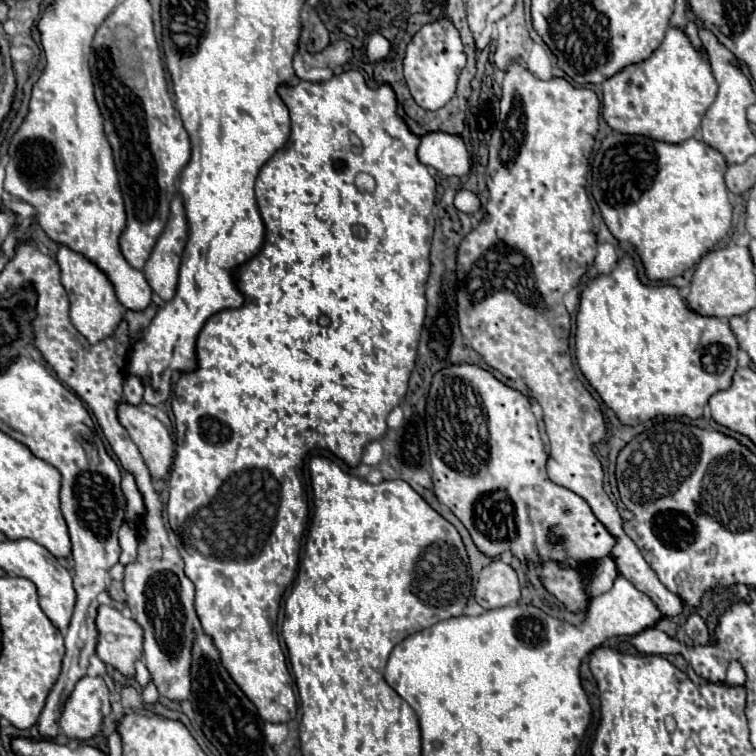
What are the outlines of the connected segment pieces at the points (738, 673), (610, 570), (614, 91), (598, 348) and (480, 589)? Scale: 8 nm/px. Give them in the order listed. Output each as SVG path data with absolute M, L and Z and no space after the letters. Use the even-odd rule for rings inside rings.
M732 660L730 668L728 668L728 676L726 676L726 684L728 686L742 686L746 682L746 674L744 668L740 666L740 662Z
M611 557L598 558L588 566L588 576L590 582L586 584L586 594L588 598L596 598L612 588L612 582L618 575L615 562Z
M668 28L658 50L644 62L632 64L602 84L602 118L620 134L644 134L658 142L686 142L696 134L700 122L716 98L716 80L710 62L696 52L686 34Z
M632 258L618 260L618 266L608 276L596 276L582 292L576 314L576 360L600 394L604 404L616 412L624 426L636 426L656 416L688 416L702 418L708 398L732 386L732 374L738 368L738 342L728 324L718 318L698 316L688 310L674 286L646 286L638 280Z
M494 560L480 572L480 580L474 588L474 598L484 610L516 604L520 598L516 572L502 560Z

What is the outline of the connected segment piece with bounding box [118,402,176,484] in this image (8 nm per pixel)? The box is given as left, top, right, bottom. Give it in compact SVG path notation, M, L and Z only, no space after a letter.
M122 402L118 408L118 416L120 416L120 424L128 430L130 438L138 446L138 450L140 450L140 454L142 454L142 458L144 458L150 474L152 474L154 484L162 482L164 476L170 472L172 462L176 458L174 428L172 428L172 422L170 422L166 410L160 406L150 406L146 402L142 402L140 406L130 406L130 404Z

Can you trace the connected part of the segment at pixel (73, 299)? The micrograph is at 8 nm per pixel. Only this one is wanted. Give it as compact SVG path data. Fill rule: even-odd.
M60 246L58 250L58 266L60 266L60 282L64 286L64 290L68 292L70 298L70 320L74 324L74 328L90 342L90 344L98 344L104 338L112 336L116 332L116 326L122 322L122 314L124 308L122 304L116 300L114 288L108 282L106 274L100 272L92 262L88 262L84 256L72 252L66 246Z

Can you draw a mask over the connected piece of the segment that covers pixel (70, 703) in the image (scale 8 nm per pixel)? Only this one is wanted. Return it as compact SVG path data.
M84 676L64 704L60 730L70 740L90 740L100 734L104 716L110 714L110 692L100 676Z

